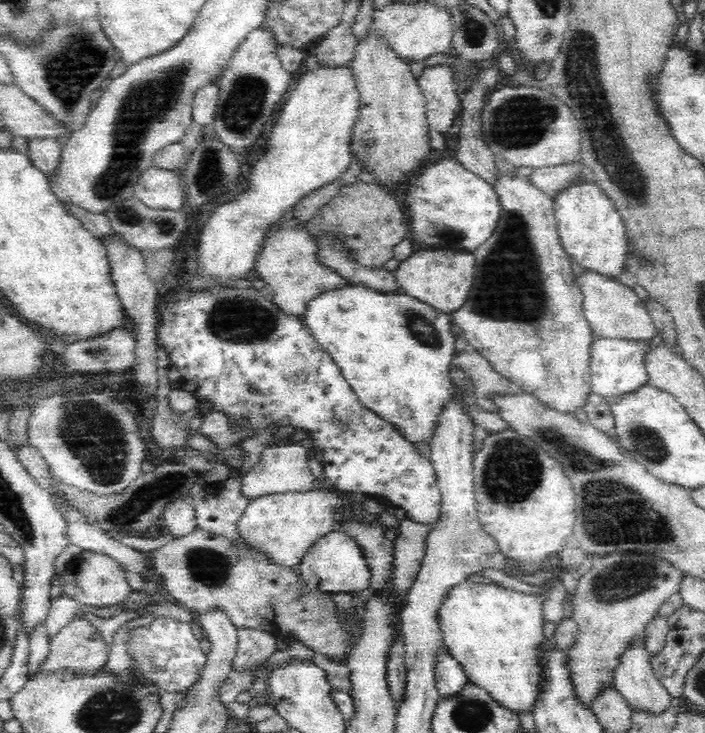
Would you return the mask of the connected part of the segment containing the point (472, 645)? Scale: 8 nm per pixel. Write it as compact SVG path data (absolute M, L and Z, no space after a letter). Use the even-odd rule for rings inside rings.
M466 581L452 590L440 613L445 648L461 666L468 682L486 691L500 707L520 716L533 714L547 683L548 652L544 636L542 605L547 595L526 595L492 584L474 584Z

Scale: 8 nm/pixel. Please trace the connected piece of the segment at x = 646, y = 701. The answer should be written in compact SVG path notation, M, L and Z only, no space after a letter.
M636 638L631 644L630 650L624 654L620 668L615 670L612 687L622 697L624 704L628 705L628 709L632 711L632 714L635 712L648 713L650 715L665 713L666 710L674 706L676 698L664 688L664 685L652 673L652 668L649 664L649 653L641 643L642 638Z

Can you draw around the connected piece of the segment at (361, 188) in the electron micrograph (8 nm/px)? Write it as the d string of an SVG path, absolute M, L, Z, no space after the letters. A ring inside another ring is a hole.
M356 181L354 184L339 187L336 196L324 204L320 212L309 220L303 229L318 246L328 243L334 251L340 250L340 253L348 259L348 263L356 263L366 269L379 269L388 260L394 258L394 246L410 234L411 219L404 205L400 205L394 194L384 192L378 184Z

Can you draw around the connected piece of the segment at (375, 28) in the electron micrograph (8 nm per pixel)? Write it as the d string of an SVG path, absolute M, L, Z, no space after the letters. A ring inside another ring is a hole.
M422 1L415 5L396 5L389 2L384 8L374 11L368 30L368 38L388 46L407 66L426 62L431 56L448 52L452 37L452 25L448 15L434 9L432 1Z

